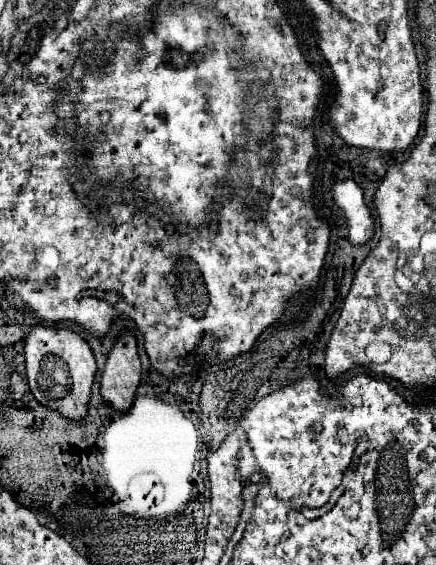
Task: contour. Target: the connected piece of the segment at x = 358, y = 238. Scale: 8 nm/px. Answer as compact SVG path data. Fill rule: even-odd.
M338 181L330 189L334 205L344 215L348 225L348 241L352 245L362 245L374 235L374 221L364 203L362 189L352 181Z

